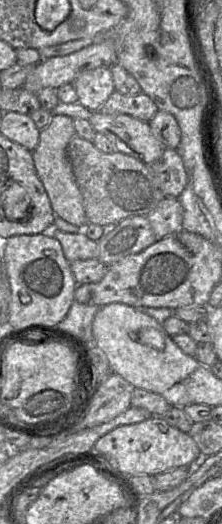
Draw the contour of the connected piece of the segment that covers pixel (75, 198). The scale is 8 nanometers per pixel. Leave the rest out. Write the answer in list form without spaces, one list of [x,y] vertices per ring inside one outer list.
[[[53,115],[49,125],[40,131],[37,147],[32,151],[38,177],[48,194],[54,213],[70,224],[84,228],[88,221],[83,198],[67,155],[67,145],[76,134],[73,119],[65,115]]]

